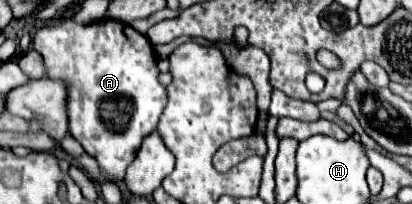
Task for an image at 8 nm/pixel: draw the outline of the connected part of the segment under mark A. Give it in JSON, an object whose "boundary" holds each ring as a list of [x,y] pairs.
{"boundary":[[[103,18],[101,22],[87,26],[81,26],[73,20],[63,20],[59,24],[39,28],[33,38],[33,50],[37,50],[43,58],[45,76],[63,80],[69,86],[69,134],[85,148],[89,156],[99,162],[99,168],[105,176],[121,182],[127,166],[133,162],[137,150],[141,148],[143,138],[157,128],[159,116],[167,102],[165,86],[161,86],[157,80],[157,58],[147,36],[113,18]]]}

